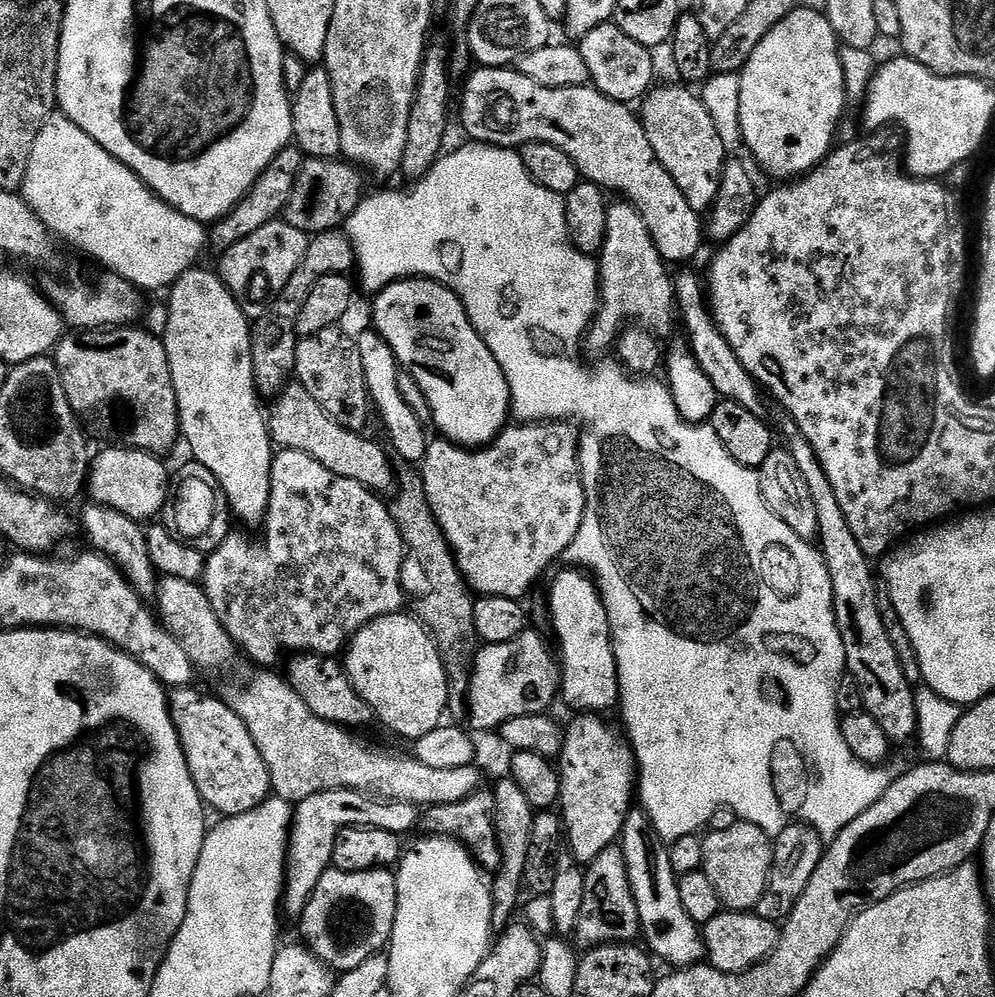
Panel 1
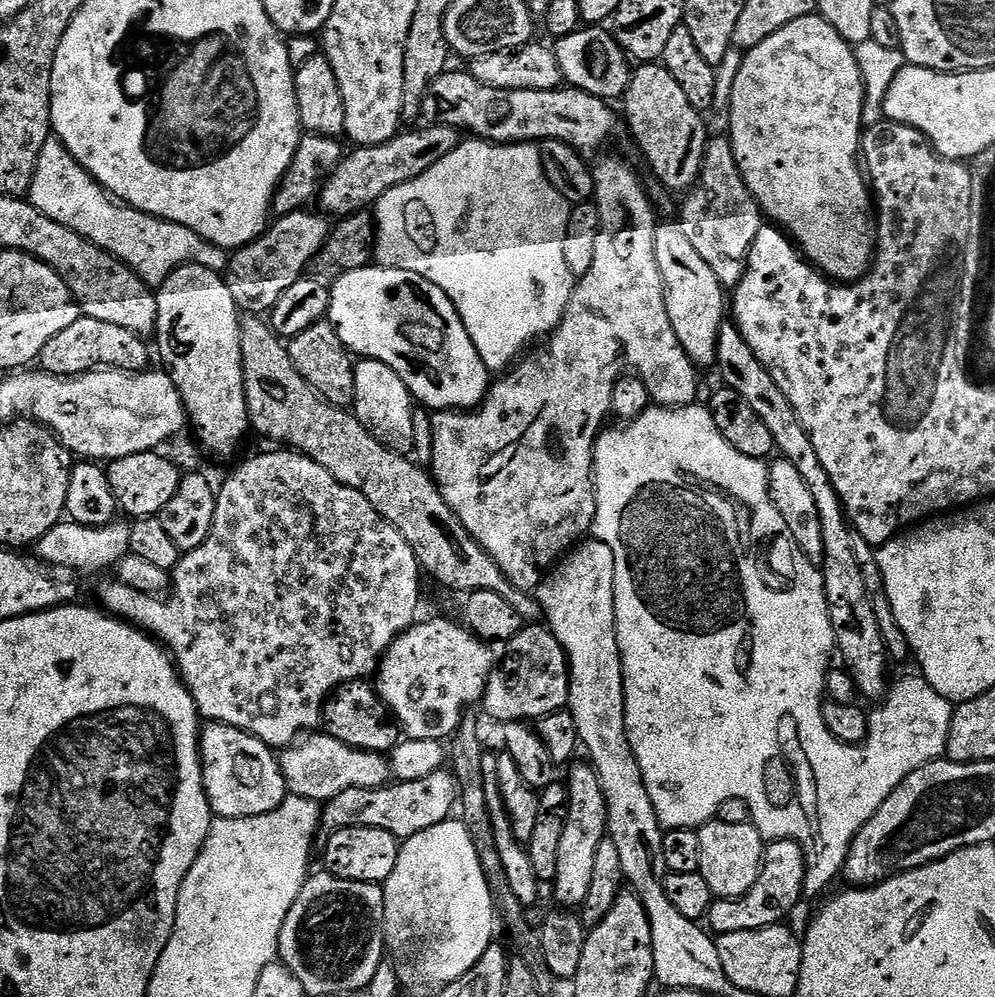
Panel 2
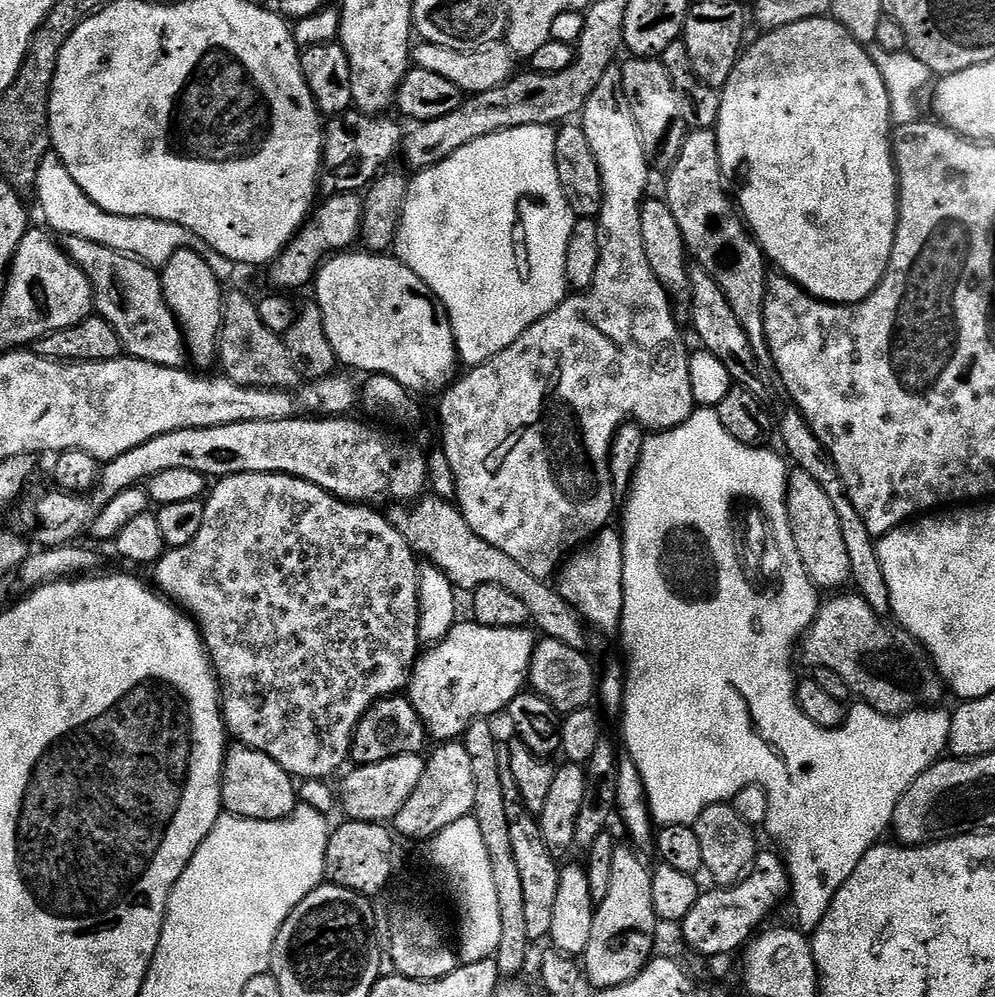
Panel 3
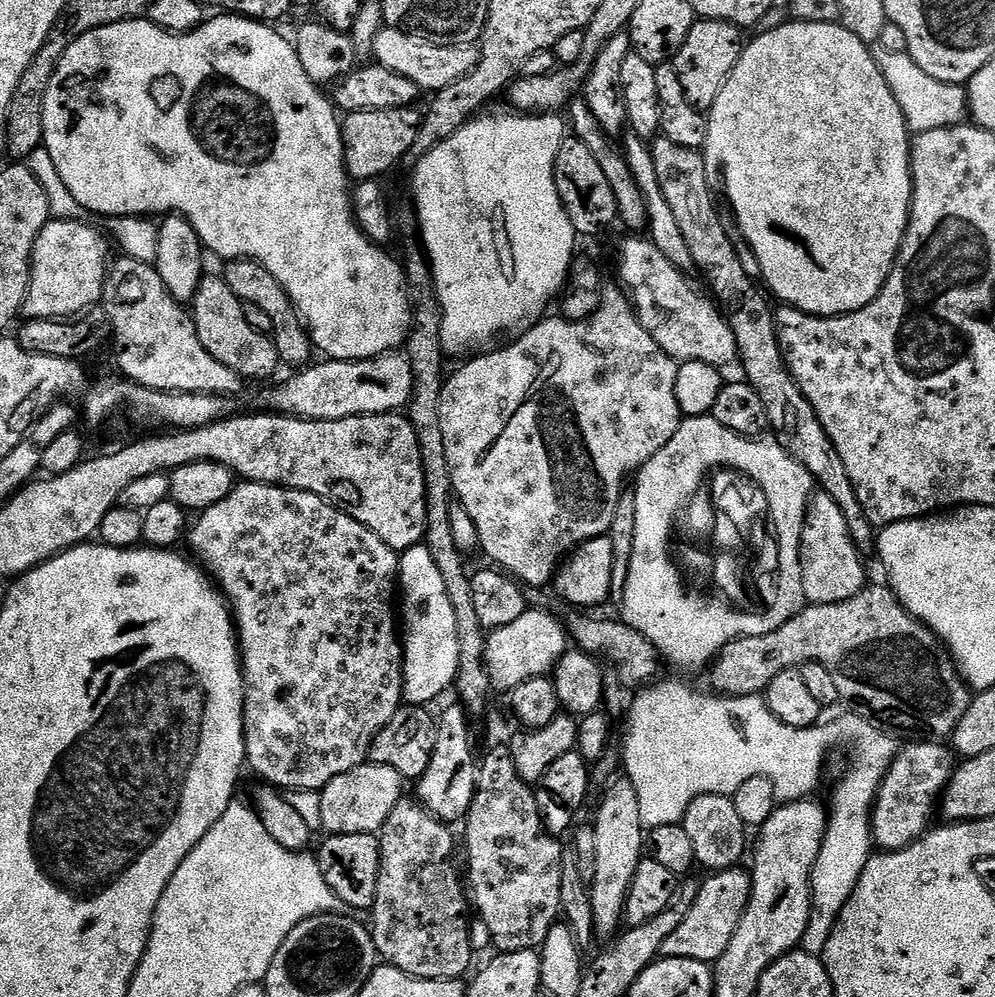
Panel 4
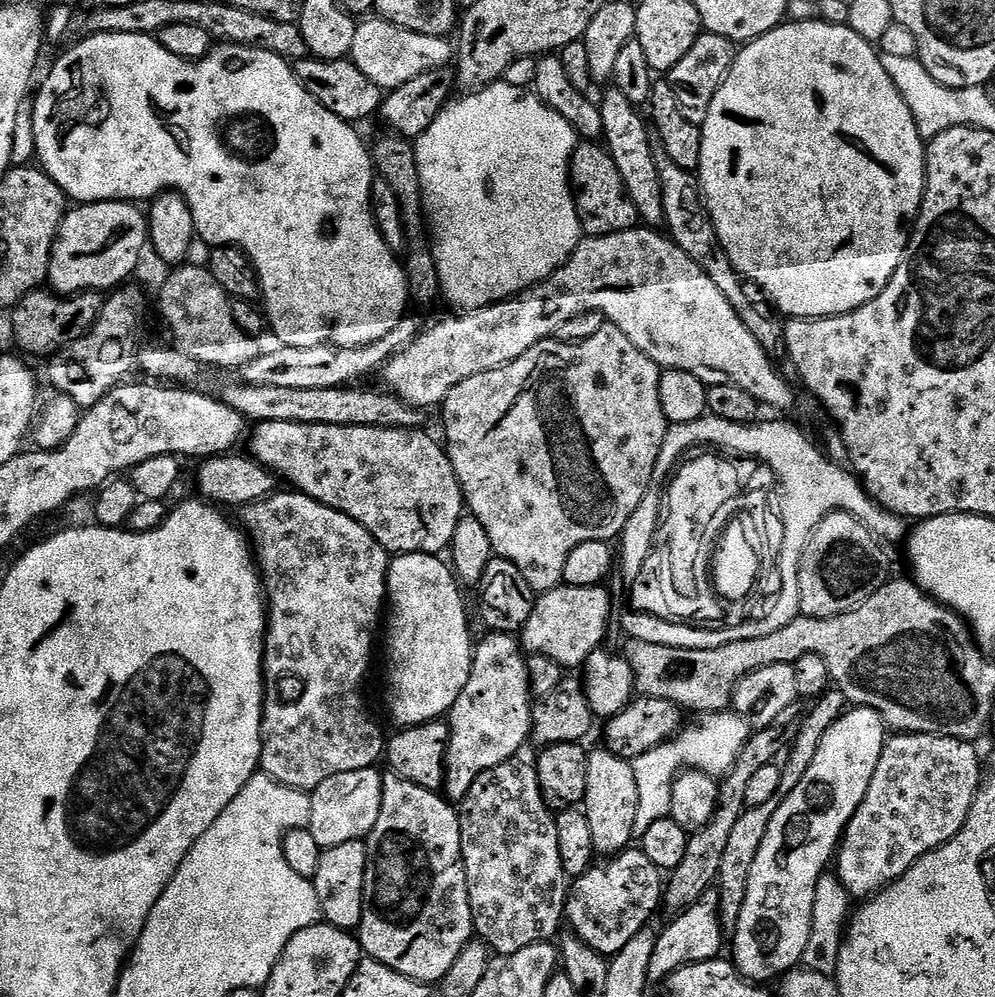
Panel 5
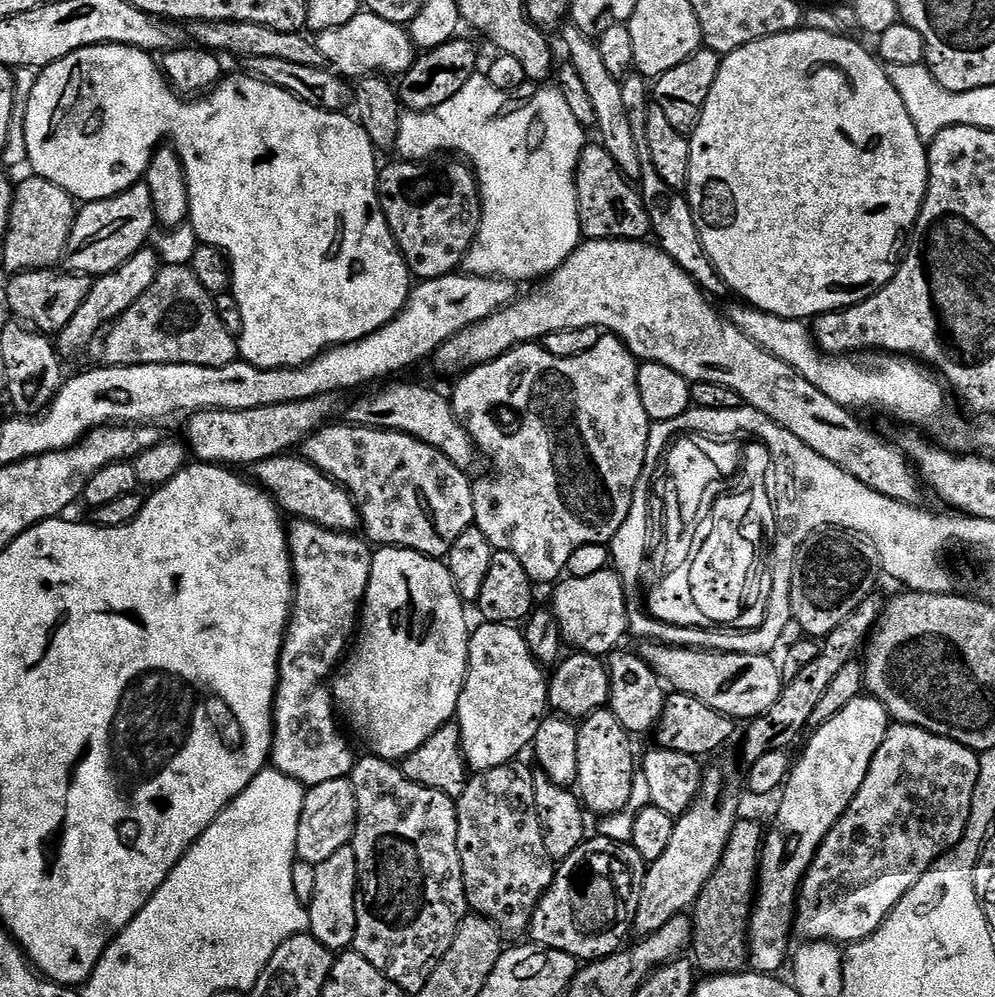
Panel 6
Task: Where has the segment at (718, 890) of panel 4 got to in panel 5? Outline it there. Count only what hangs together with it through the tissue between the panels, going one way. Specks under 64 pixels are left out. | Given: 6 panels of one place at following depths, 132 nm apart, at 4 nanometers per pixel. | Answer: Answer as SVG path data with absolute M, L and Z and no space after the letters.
M709 890L694 902L694 906L685 908L679 916L669 919L657 935L654 954L650 958L650 970L648 971L649 981L667 981L682 966L690 966L698 962L715 960L721 955L720 947L724 944L726 929L720 922L720 893Z

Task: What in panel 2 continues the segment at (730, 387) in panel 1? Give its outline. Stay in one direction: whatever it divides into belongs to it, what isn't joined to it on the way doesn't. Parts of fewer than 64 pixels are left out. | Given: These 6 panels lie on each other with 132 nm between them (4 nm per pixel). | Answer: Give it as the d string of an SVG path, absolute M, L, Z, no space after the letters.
M678 222L657 223L654 258L658 258L658 270L662 270L666 314L670 317L670 326L674 326L674 334L678 334L678 342L682 342L682 350L686 350L697 366L715 365L718 330L726 322L726 289L718 282L718 274L714 274L698 250L694 250L694 245L686 239L686 230L682 230Z

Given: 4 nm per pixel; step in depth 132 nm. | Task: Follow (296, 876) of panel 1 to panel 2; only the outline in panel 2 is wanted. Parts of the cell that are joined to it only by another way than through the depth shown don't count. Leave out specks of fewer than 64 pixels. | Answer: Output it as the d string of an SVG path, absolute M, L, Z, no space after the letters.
M448 770L426 774L426 778L417 780L392 782L382 788L355 788L338 794L323 805L322 828L325 833L331 834L339 828L370 826L406 841L414 834L422 834L422 830L430 830L430 826L438 826L438 822L449 819L459 799L460 782Z

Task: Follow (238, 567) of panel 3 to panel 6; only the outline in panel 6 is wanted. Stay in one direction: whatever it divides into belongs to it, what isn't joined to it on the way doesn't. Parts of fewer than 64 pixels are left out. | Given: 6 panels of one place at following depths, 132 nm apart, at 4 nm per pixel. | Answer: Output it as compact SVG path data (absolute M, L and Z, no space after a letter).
M293 519L287 525L286 531L288 550L292 553L294 607L290 613L284 646L280 650L270 764L282 774L294 778L299 784L313 788L322 782L351 777L352 768L358 759L357 753L352 753L347 738L340 736L339 730L336 729L338 709L332 698L330 681L357 631L374 552L359 535L351 532L331 532L314 522Z

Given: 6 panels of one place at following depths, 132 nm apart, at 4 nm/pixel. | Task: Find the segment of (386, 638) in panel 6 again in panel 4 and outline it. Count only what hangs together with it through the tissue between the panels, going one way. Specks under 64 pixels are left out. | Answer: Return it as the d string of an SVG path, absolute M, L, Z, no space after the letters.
M423 543L408 548L400 556L398 592L404 595L402 608L402 643L404 646L403 699L412 706L428 706L444 691L451 689L458 674L458 634L454 622L454 606L446 594L446 582L430 558Z

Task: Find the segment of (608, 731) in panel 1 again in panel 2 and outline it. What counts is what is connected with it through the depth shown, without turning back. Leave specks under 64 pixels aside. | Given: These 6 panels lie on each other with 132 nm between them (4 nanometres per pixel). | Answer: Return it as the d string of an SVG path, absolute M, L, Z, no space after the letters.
M576 762L567 769L568 817L566 830L562 830L562 842L558 849L558 874L554 881L557 905L568 910L576 910L583 905L586 892L594 875L594 861L598 846L608 835L608 803L602 794L600 779L591 763Z

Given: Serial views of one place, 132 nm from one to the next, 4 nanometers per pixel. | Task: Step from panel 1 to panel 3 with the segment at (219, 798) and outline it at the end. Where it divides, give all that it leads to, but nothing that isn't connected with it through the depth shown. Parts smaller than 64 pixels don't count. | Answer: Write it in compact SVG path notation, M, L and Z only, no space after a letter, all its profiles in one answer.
M229 747L224 754L224 769L220 775L220 803L230 816L247 820L285 820L298 807L294 777L274 758L253 748Z

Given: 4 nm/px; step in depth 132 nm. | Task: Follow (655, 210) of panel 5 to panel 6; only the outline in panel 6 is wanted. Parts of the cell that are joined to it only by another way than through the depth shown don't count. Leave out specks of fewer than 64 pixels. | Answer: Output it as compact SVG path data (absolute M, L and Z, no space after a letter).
M571 26L565 27L564 30L564 44L568 47L567 59L574 66L574 70L578 70L578 74L581 75L594 105L595 131L600 132L598 142L604 147L606 154L614 158L618 170L622 170L624 176L633 182L639 181L642 162L638 158L638 142L634 142L634 126L630 126L628 107L626 102L622 102L622 83L614 74L610 74L606 61L602 58L599 43L589 33Z

